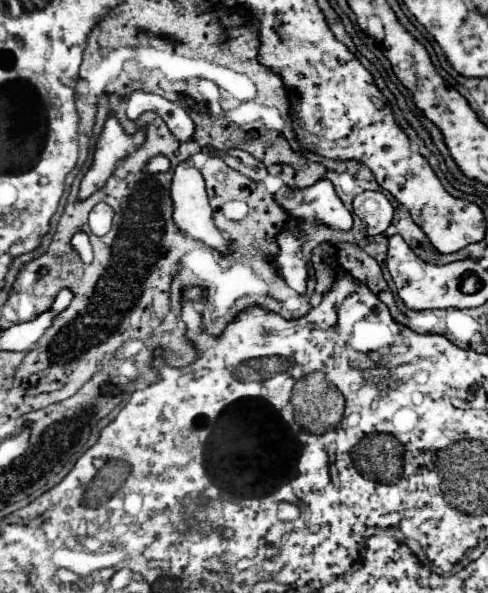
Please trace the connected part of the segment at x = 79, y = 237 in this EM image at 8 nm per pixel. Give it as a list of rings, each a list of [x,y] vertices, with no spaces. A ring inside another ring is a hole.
[[[77,233],[77,235],[73,237],[71,245],[73,245],[73,249],[81,255],[81,261],[83,261],[83,263],[91,263],[91,261],[93,261],[93,249],[91,249],[91,243],[89,243],[89,239],[87,239],[85,233]]]

